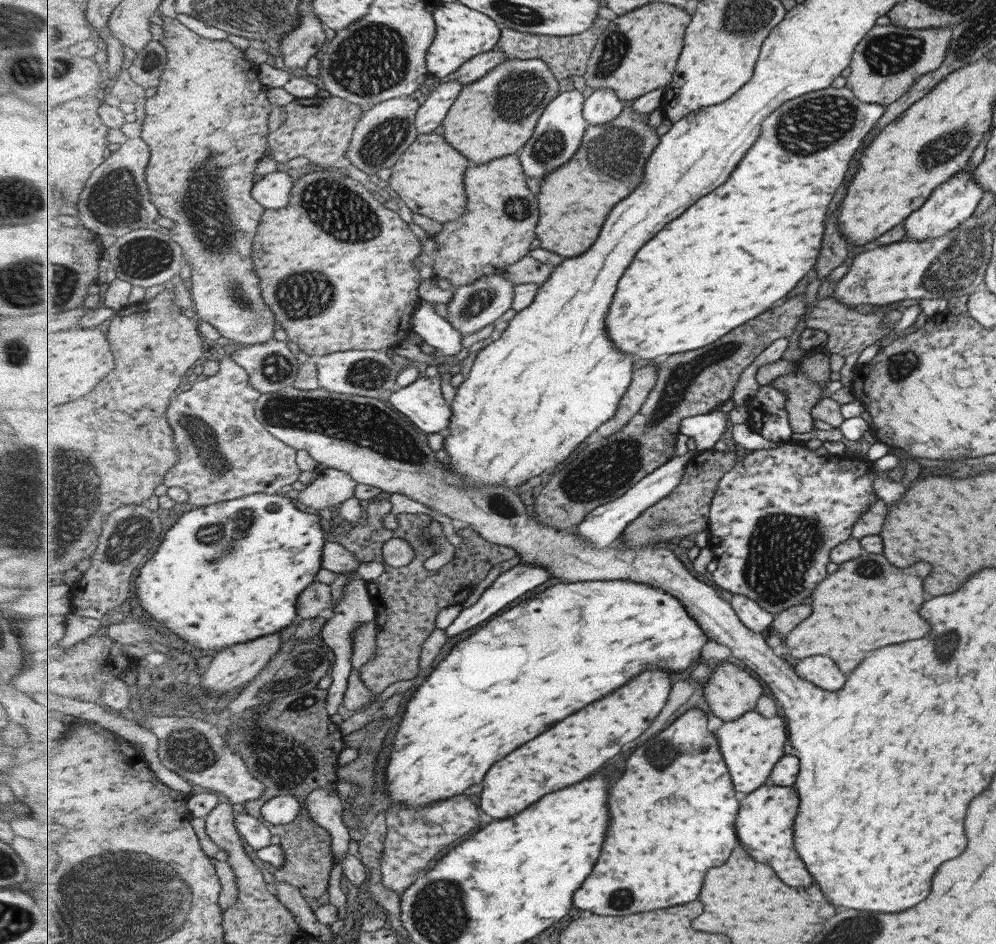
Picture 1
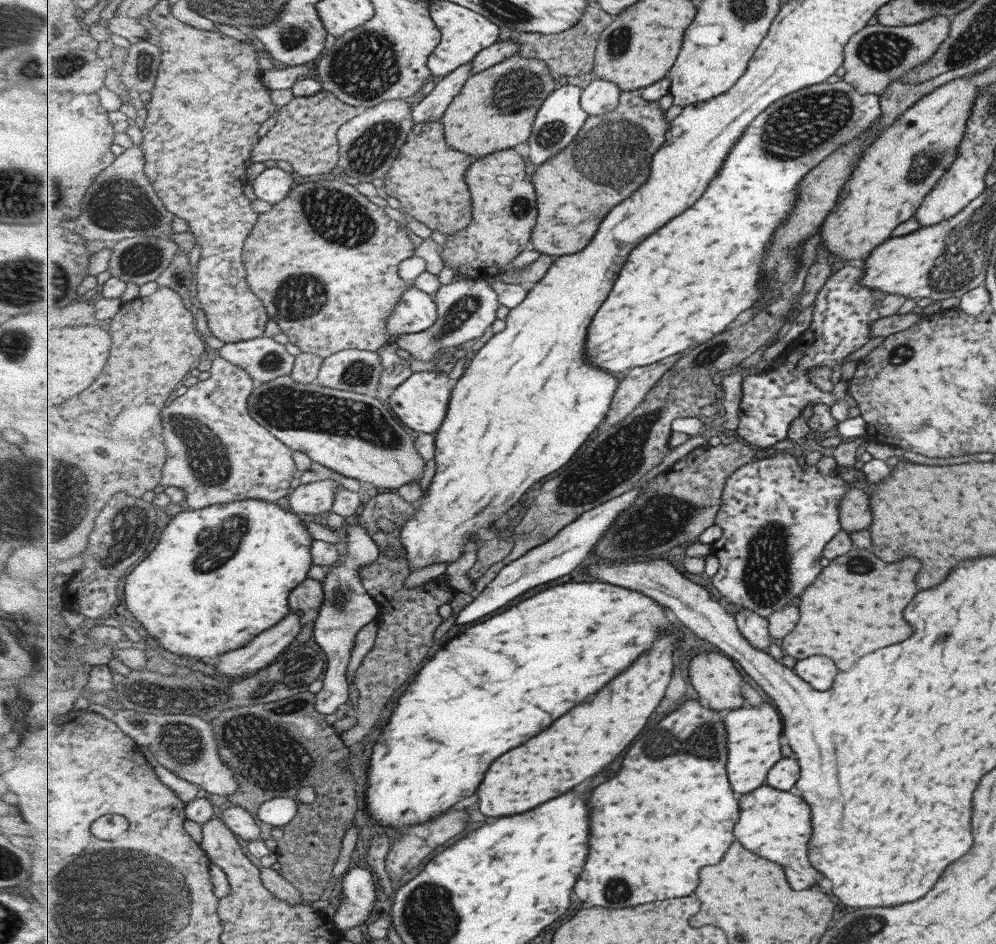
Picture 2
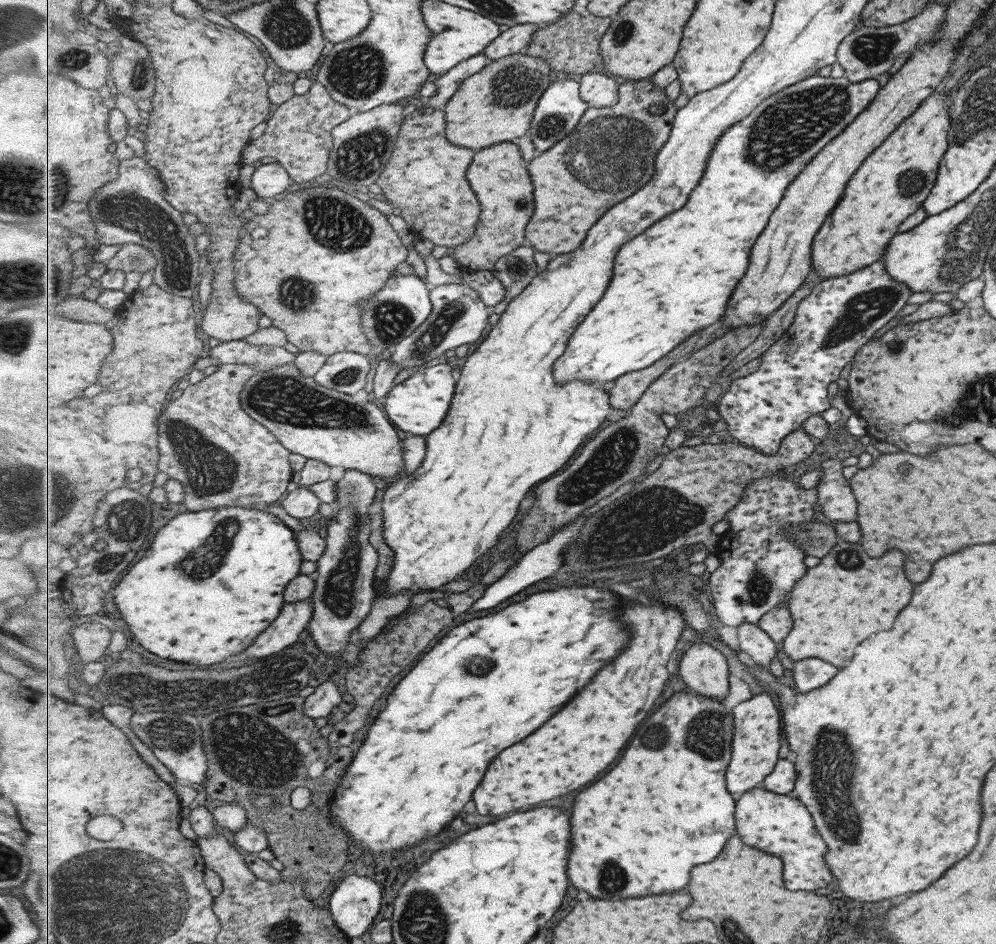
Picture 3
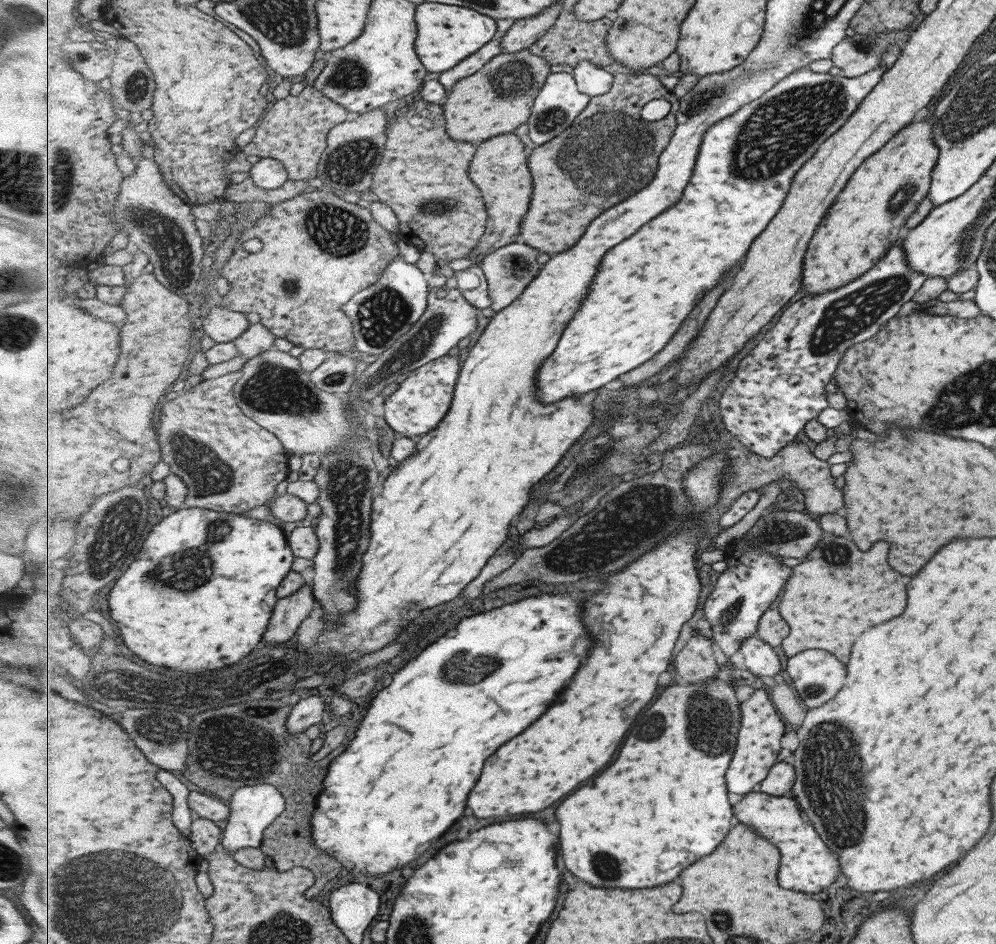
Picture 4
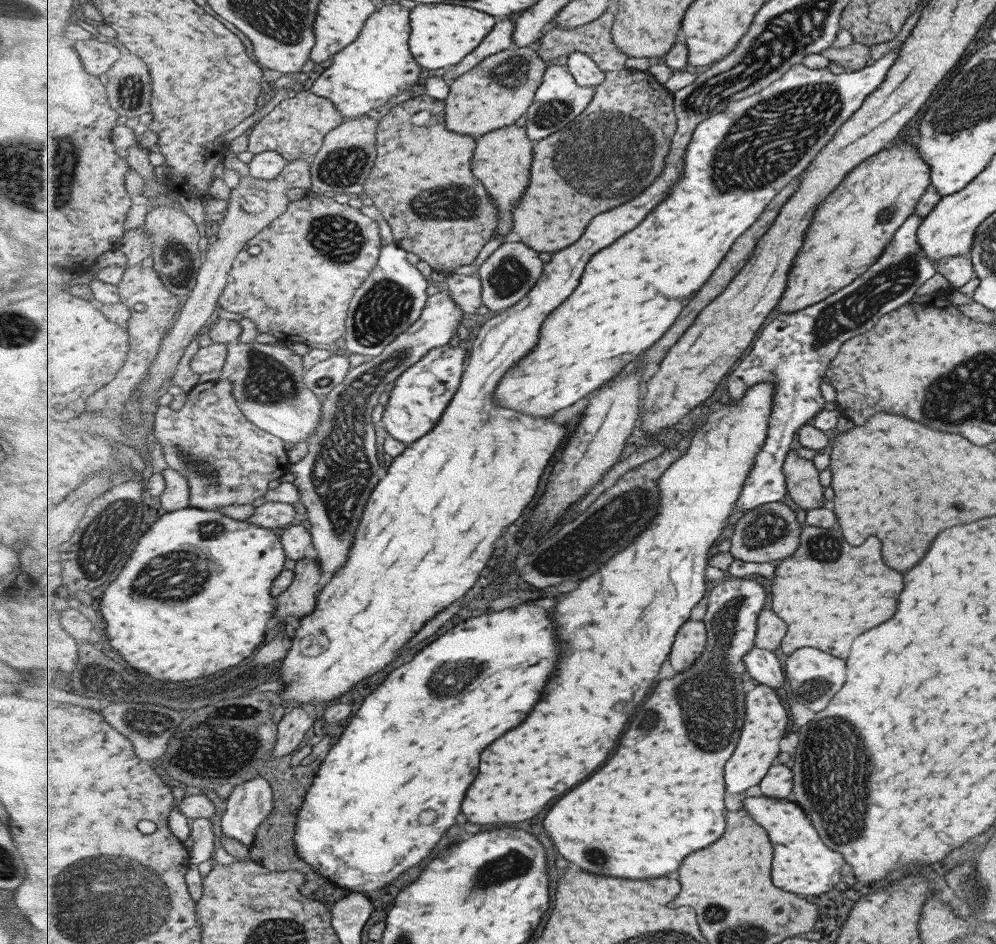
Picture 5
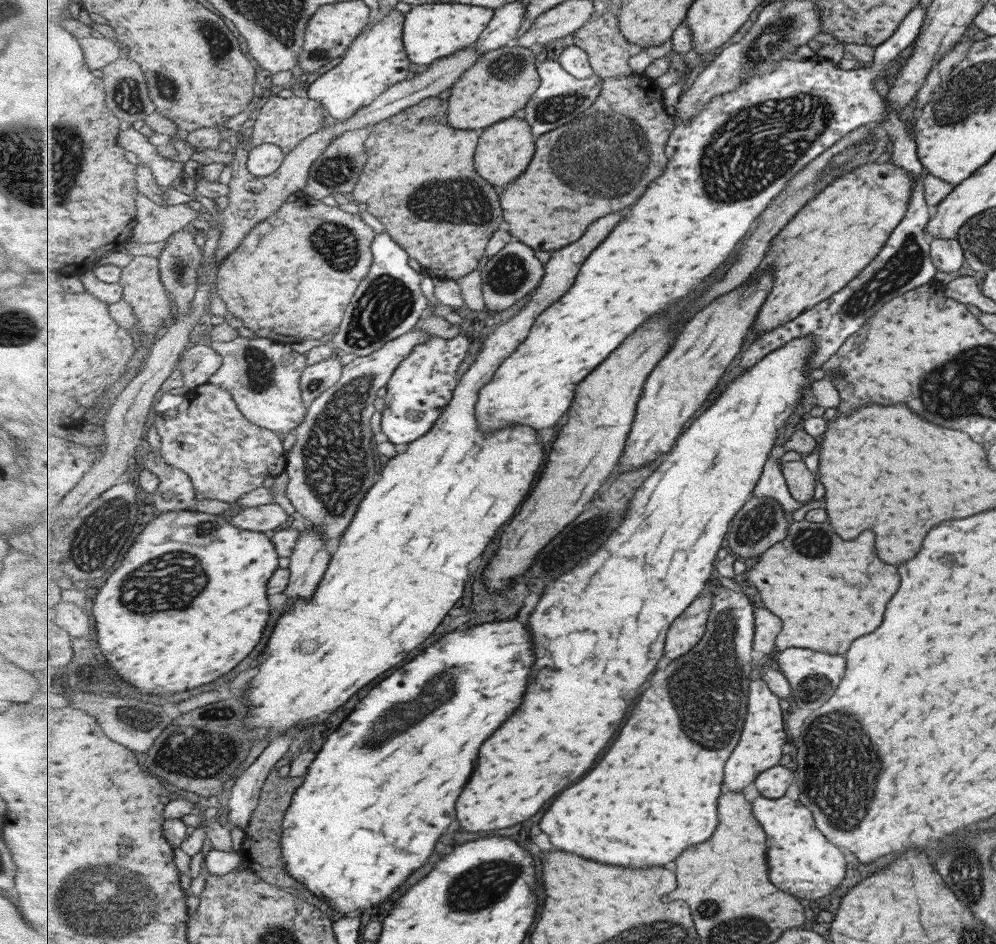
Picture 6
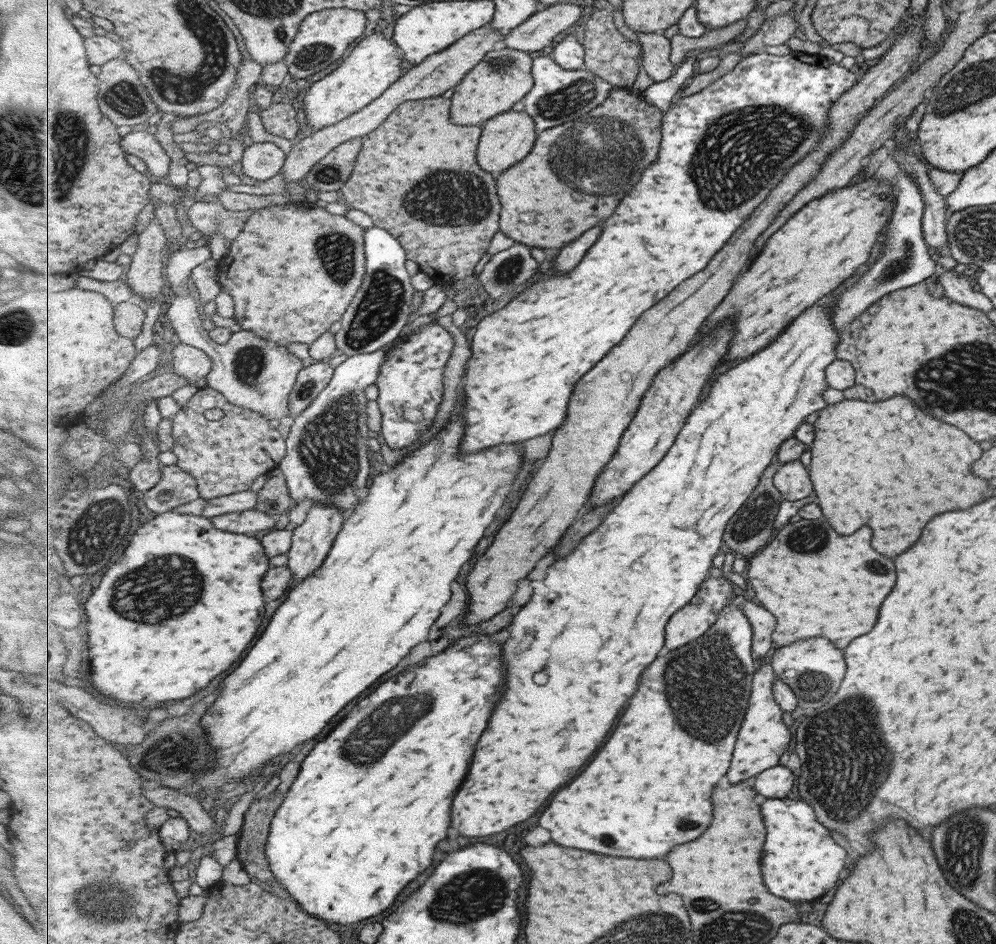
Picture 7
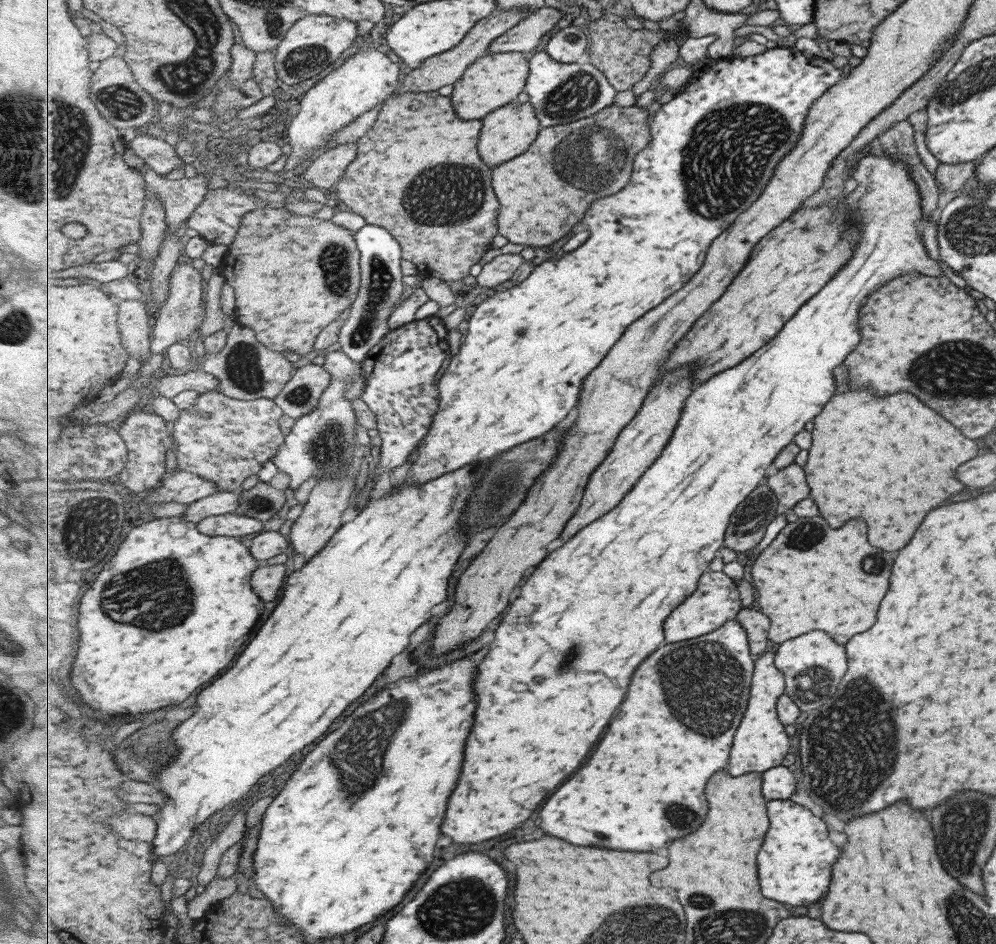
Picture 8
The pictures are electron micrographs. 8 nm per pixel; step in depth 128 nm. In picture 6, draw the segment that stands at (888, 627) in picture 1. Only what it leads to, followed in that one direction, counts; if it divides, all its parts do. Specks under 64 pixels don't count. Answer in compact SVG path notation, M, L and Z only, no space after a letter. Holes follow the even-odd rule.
M802 519L793 522L789 530L790 534L783 542L769 548L746 572L749 582L763 596L765 606L769 606L769 610L773 610L779 618L785 618L785 634L777 636L776 646L780 651L793 646L805 646L809 650L821 650L827 654L845 654L851 640L871 632L883 620L885 604L899 586L897 572L893 566L883 564L875 556L873 534L869 530L865 530L861 538L849 542L841 540L825 522L807 522Z

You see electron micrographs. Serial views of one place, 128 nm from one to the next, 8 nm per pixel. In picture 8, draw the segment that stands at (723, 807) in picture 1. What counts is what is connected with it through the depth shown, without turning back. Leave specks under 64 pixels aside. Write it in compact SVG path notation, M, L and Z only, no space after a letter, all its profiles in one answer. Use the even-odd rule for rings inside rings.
M737 618L705 636L683 642L673 642L673 644L667 644L665 648L657 650L657 654L653 654L653 658L649 658L649 662L645 662L645 666L641 666L641 670L637 670L637 678L633 678L633 690L629 690L629 698L625 700L621 714L617 714L617 718L613 718L613 726L609 726L609 734L605 734L605 738L601 740L601 746L597 746L593 758L565 786L561 786L561 790L557 790L557 794L553 794L553 798L549 798L549 802L543 806L541 828L547 834L559 836L559 838L563 838L571 844L577 844L577 846L597 846L597 848L627 850L627 852L655 852L655 850L667 846L671 840L679 840L679 838L689 836L695 830L699 830L709 814L709 802L705 796L707 782L721 768L725 768L731 762L729 760L731 750L733 750L731 746L734 746L733 742L735 742L736 732L740 728L739 724L742 723L741 720L744 720L748 709L755 670L756 656L752 654L749 646L747 629L737 621Z

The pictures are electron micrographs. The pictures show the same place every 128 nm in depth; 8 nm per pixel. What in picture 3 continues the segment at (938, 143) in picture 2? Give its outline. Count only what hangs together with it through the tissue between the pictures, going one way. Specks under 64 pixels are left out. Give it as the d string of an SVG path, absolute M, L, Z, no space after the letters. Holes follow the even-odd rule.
M939 89L933 91L869 153L848 181L837 210L833 210L833 218L817 234L817 246L813 246L816 275L825 279L839 277L880 260L897 227L921 206L935 182L951 126L947 106L948 94L939 93Z

